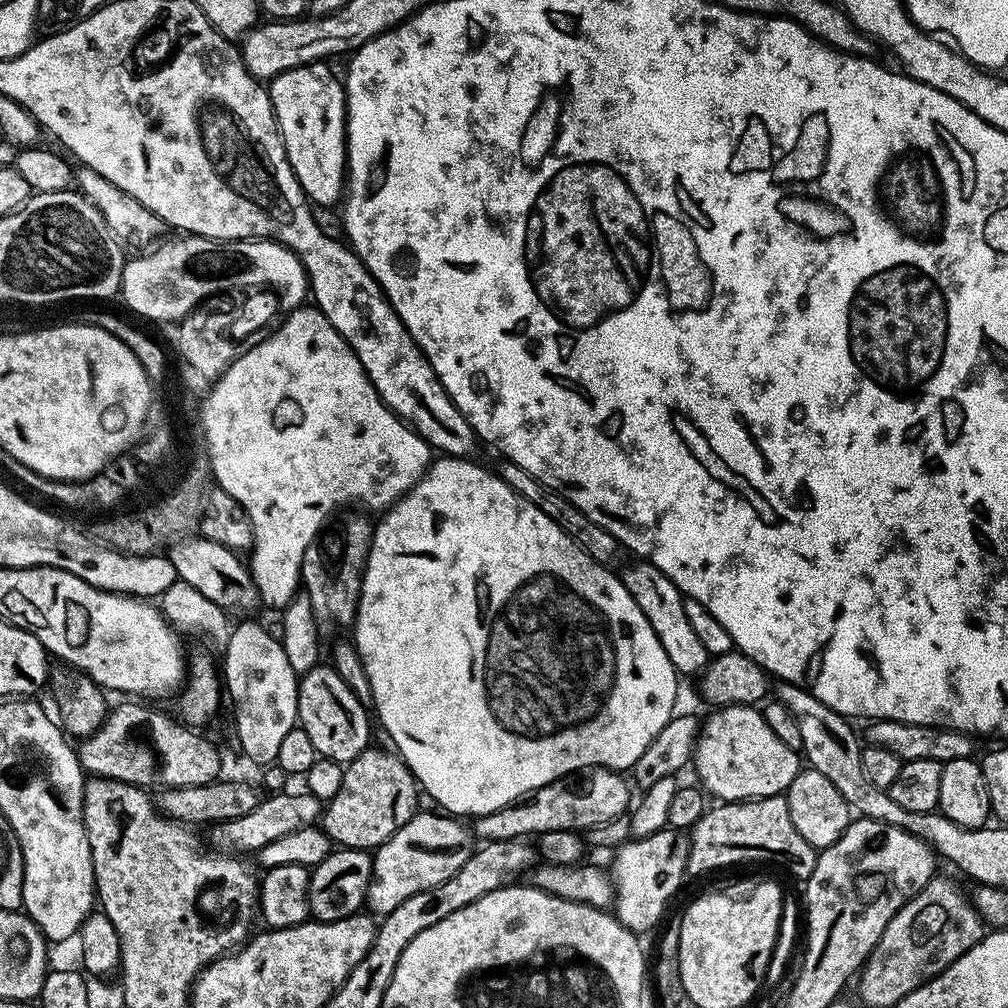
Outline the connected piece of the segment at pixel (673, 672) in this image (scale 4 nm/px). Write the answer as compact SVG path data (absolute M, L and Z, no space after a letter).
M445 455L433 459L432 463L428 465L426 475L405 496L400 497L391 508L387 509L379 517L379 520L381 519L380 524L378 520L372 533L368 565L362 578L360 601L356 607L356 619L354 621L354 629L356 628L354 643L358 654L362 658L362 666L366 666L366 678L370 678L370 690L372 691L371 707L374 709L375 719L376 716L380 719L381 726L388 731L389 738L396 743L394 745L395 751L400 759L407 764L409 770L412 771L412 777L416 779L417 785L421 789L429 791L431 797L437 799L439 807L445 813L451 814L456 818L485 816L494 810L506 807L507 804L517 803L517 801L527 796L529 792L533 792L536 788L546 786L555 780L571 777L581 770L592 770L595 768L631 770L638 762L638 758L642 758L642 750L646 750L646 746L650 746L650 742L660 733L662 726L666 726L677 711L677 670L670 662L670 658L666 658L666 650L662 650L662 642L658 642L650 622L646 622L646 614L642 614L638 602L634 602L630 590L626 590L623 579L617 573L615 576L611 567L602 565L594 558L590 558L590 554L586 554L586 550L582 550L582 546L578 546L574 542L574 538L570 538L554 522L550 522L550 518L546 518L546 514L542 514L542 510L538 510L538 506L534 502L528 501L526 497L512 489L491 467L490 469L483 468L482 465L475 464L474 461L475 459L472 458Z

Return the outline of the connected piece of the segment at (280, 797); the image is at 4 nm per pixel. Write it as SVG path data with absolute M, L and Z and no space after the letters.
M307 790L296 793L280 792L277 796L266 797L265 800L263 797L256 807L238 818L213 823L211 847L224 854L256 854L262 846L266 846L266 842L275 842L285 834L294 834L294 830L313 827L321 816L322 801L316 796L311 796Z

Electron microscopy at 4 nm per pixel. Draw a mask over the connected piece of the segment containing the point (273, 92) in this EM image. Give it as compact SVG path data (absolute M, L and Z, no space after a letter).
M316 61L291 68L269 81L268 89L287 160L304 190L304 195L311 203L333 207L341 201L346 190L347 112L343 81L339 77L334 78L328 66L325 61Z

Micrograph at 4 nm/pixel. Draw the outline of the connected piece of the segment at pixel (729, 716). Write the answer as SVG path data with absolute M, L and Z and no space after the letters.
M729 704L727 708L716 708L713 716L703 721L699 736L696 737L694 753L695 779L702 785L709 797L720 802L739 802L741 800L759 800L762 796L778 796L788 791L790 782L802 770L802 756L799 751L774 735L774 730L766 726L766 718L759 707Z

